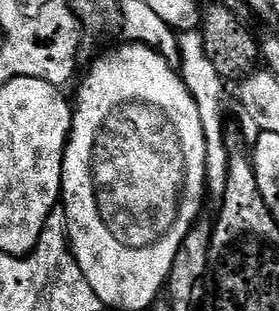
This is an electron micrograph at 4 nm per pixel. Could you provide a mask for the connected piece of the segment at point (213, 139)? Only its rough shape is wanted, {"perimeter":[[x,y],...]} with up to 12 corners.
{"perimeter":[[199,31],[179,35],[178,72],[207,140],[209,205],[228,183],[226,82]]}

